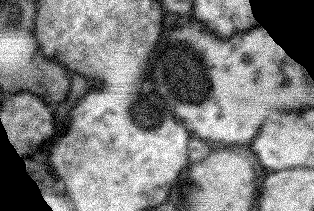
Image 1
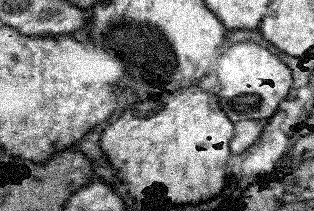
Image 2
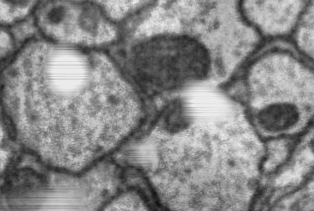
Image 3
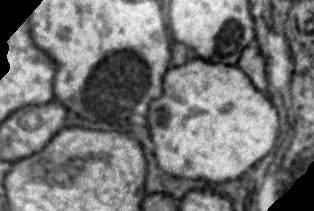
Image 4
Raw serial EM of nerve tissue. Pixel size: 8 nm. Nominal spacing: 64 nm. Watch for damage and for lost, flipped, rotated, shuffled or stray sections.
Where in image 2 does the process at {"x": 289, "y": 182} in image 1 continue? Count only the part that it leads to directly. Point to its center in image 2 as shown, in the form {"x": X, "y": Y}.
{"x": 294, "y": 28}

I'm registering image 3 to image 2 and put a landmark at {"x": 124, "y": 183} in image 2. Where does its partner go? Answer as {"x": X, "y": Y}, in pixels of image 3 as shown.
{"x": 155, "y": 196}

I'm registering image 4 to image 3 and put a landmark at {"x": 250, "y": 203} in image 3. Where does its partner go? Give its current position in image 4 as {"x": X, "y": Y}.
{"x": 276, "y": 117}

